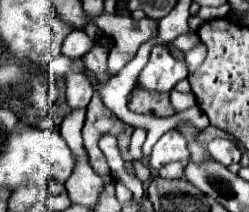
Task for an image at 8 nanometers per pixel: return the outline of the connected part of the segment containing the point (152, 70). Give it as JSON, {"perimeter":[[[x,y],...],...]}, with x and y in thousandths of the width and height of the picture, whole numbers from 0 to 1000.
{"perimeter":[[[627,217],[546,406],[627,434],[683,434],[699,396],[747,358],[755,358],[755,302],[707,283],[667,217]]]}

